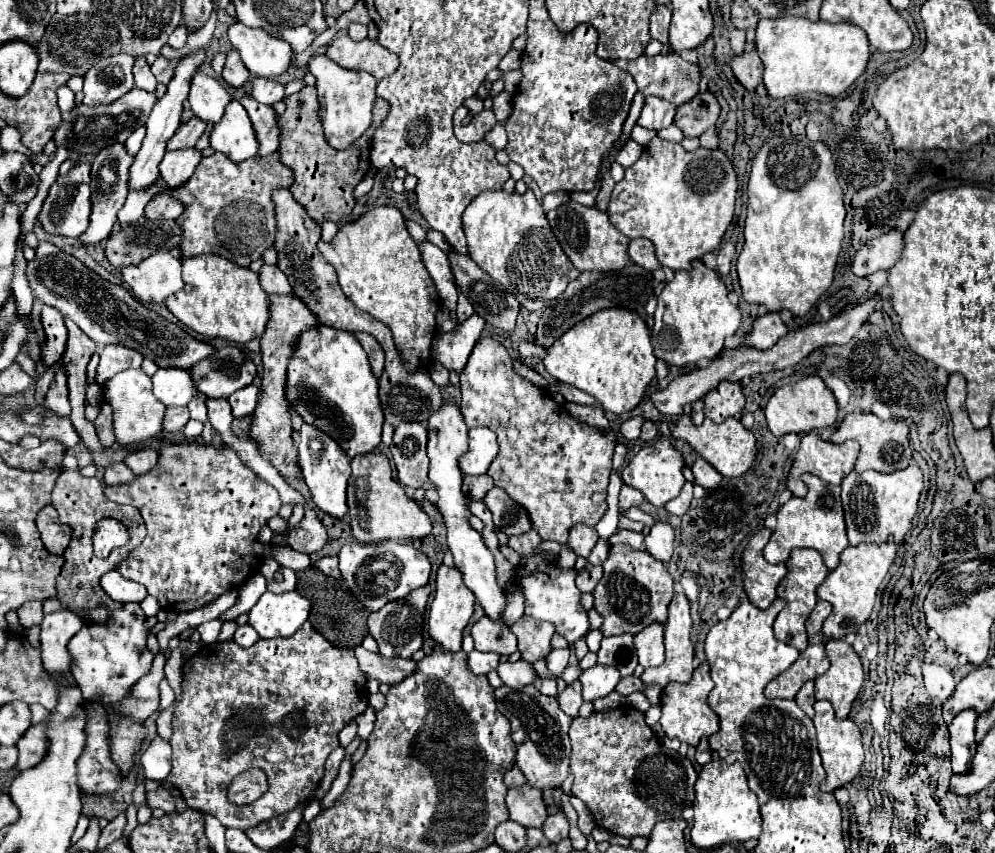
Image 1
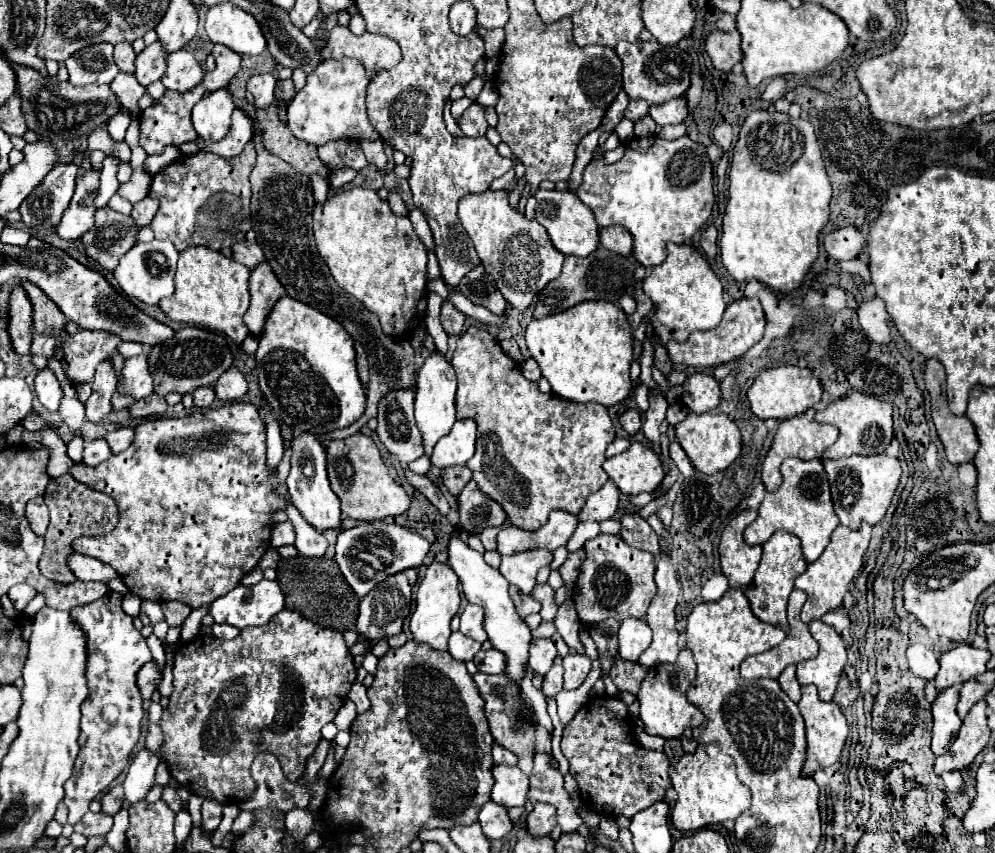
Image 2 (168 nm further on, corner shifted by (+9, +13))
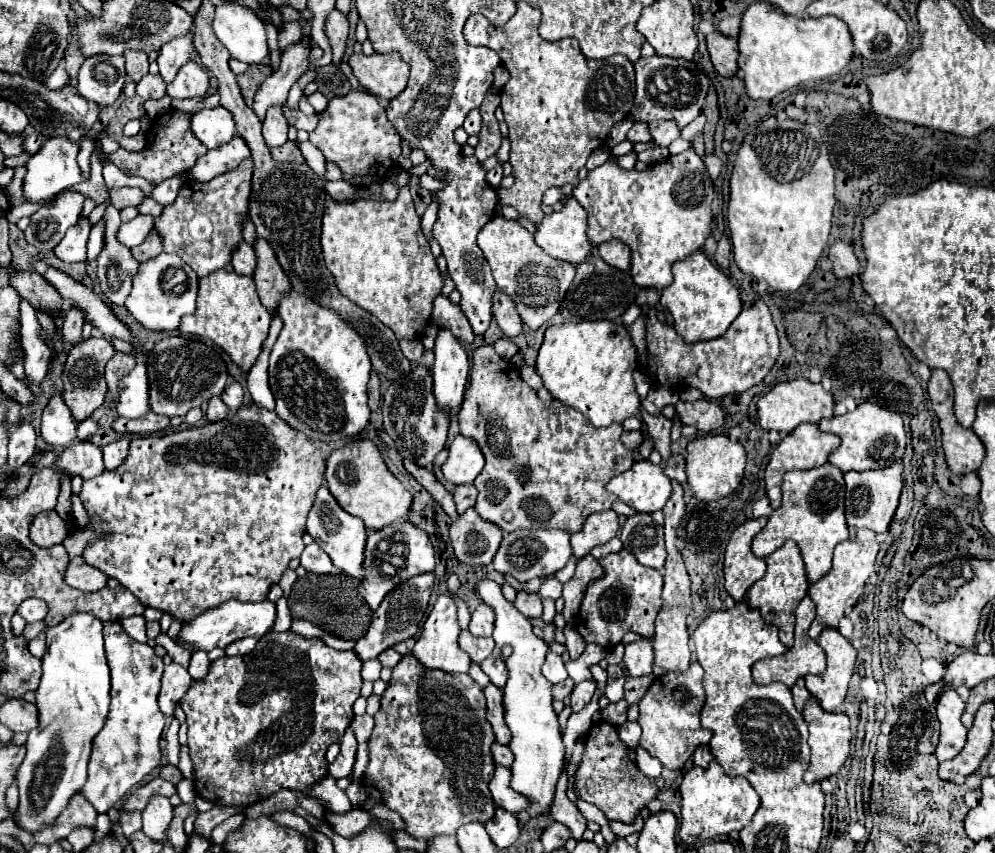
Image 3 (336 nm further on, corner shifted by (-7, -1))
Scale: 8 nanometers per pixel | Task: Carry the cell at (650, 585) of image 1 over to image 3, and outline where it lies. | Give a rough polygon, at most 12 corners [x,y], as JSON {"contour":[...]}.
{"contour":[[602,556],[578,610],[584,642],[652,638],[662,574]]}

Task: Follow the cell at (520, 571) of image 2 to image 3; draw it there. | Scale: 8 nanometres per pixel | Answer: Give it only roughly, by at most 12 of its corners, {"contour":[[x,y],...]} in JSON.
{"contour":[[572,556],[562,570],[554,574],[560,582],[568,582],[578,560]]}

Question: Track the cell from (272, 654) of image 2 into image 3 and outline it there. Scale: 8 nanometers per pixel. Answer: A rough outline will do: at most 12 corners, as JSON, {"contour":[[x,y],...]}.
{"contour":[[292,630],[182,698],[194,792],[248,808],[328,774],[354,652]]}

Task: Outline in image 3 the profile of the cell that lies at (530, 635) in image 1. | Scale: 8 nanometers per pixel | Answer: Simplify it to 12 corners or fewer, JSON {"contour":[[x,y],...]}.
{"contour":[[520,592],[514,606],[526,618],[542,618],[538,594]]}

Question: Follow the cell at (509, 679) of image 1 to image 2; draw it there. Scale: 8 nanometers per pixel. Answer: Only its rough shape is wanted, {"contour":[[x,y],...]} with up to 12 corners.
{"contour":[[480,650],[472,660],[484,674],[504,670],[504,654]]}

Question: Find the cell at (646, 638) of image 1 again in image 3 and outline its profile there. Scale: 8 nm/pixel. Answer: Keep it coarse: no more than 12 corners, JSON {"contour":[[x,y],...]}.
{"contour":[[650,638],[626,644],[624,664],[630,676],[652,674]]}

